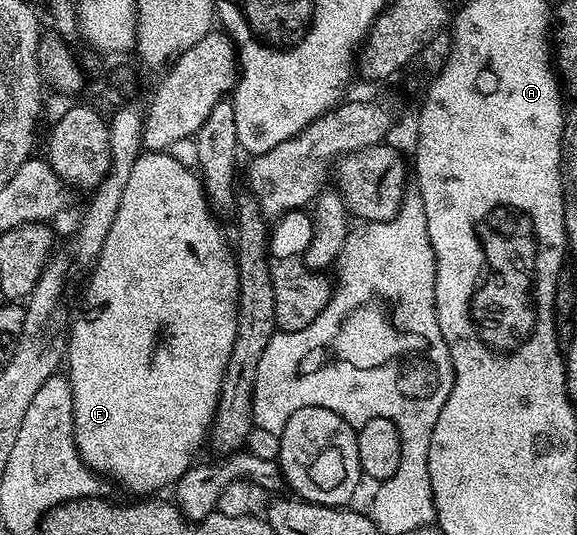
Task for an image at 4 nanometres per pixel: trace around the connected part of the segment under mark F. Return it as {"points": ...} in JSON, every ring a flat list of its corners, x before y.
{"points":[[146,151,135,162,127,190,123,190,123,199,119,201,119,214,115,214,115,222,111,222,111,230,107,230,107,242,97,255,96,264,92,265,90,272,93,273,85,288,85,309,78,314,73,329,67,332,67,375,73,395,73,440,85,465,98,474,118,480,127,491,137,492,133,494,160,493,157,492,160,488,176,485,180,476,193,467,193,455,200,450,201,443,206,443,209,429,213,427,227,358,231,358,231,346,235,346,237,337,239,274,234,249,230,241,229,244,225,241,224,230,217,225,218,217,211,211,200,175,183,161,169,155,173,154]]}

